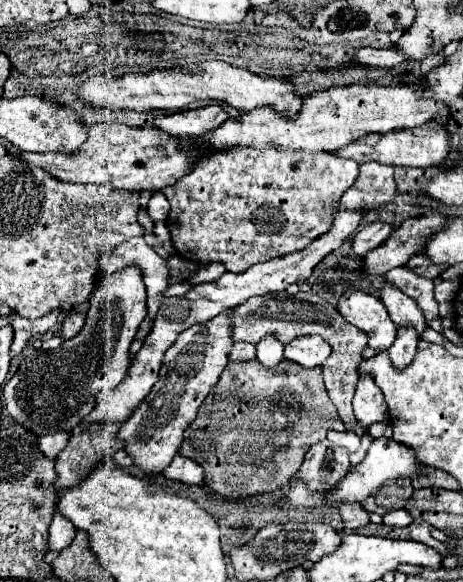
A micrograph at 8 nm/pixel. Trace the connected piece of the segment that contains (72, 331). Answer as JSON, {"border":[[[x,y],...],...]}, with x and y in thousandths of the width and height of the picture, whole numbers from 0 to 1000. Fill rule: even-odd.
{"border":[[[171,536],[145,540],[145,546],[136,553],[136,564],[132,564],[132,581],[136,584],[149,584],[149,581],[166,577],[171,567],[179,564],[179,557],[184,557],[184,543],[179,540],[171,540]]]}

